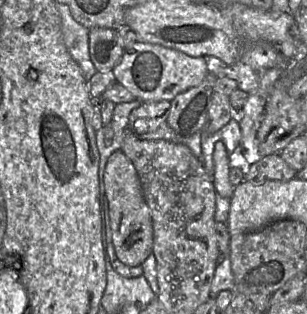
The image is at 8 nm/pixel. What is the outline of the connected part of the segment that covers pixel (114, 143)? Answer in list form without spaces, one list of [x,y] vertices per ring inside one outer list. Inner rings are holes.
[[[134,99],[115,104],[111,122],[96,131],[96,145],[99,152],[99,192],[102,197],[106,198],[103,174],[108,158],[113,152],[121,149],[124,133],[129,128],[129,115],[141,103],[138,99]]]

